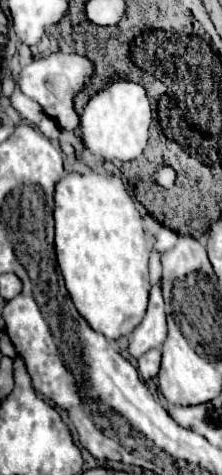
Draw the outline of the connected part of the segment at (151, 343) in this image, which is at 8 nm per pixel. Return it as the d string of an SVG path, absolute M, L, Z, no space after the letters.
M158 281L150 291L150 303L142 323L130 335L128 351L138 359L146 351L162 347L164 339L166 339L166 311L162 299L162 281Z

